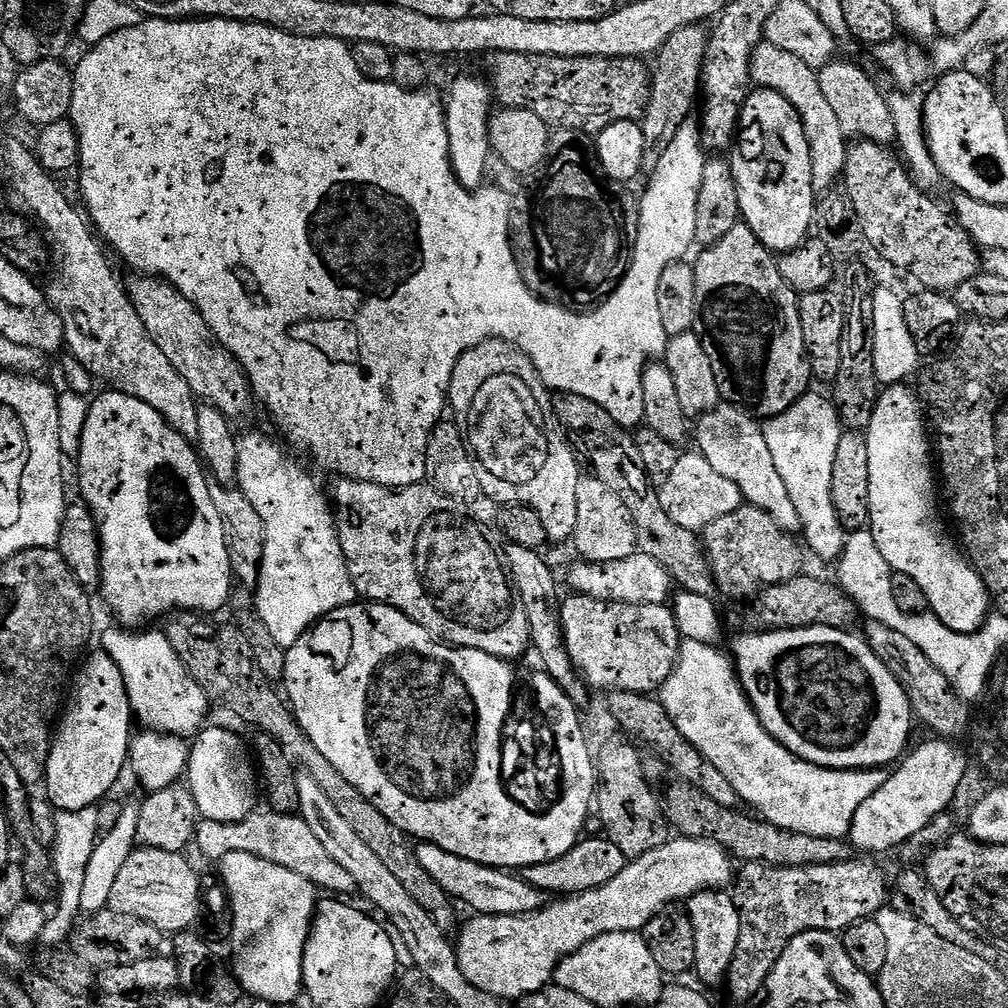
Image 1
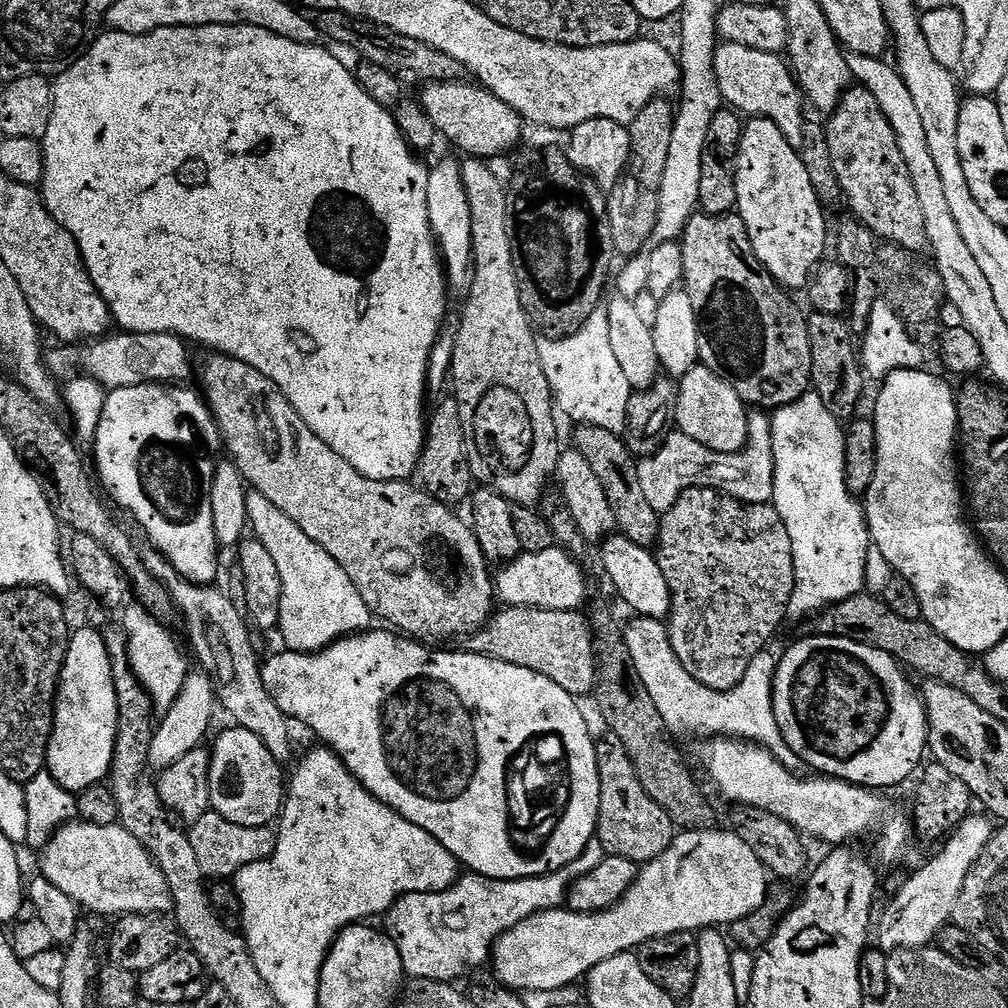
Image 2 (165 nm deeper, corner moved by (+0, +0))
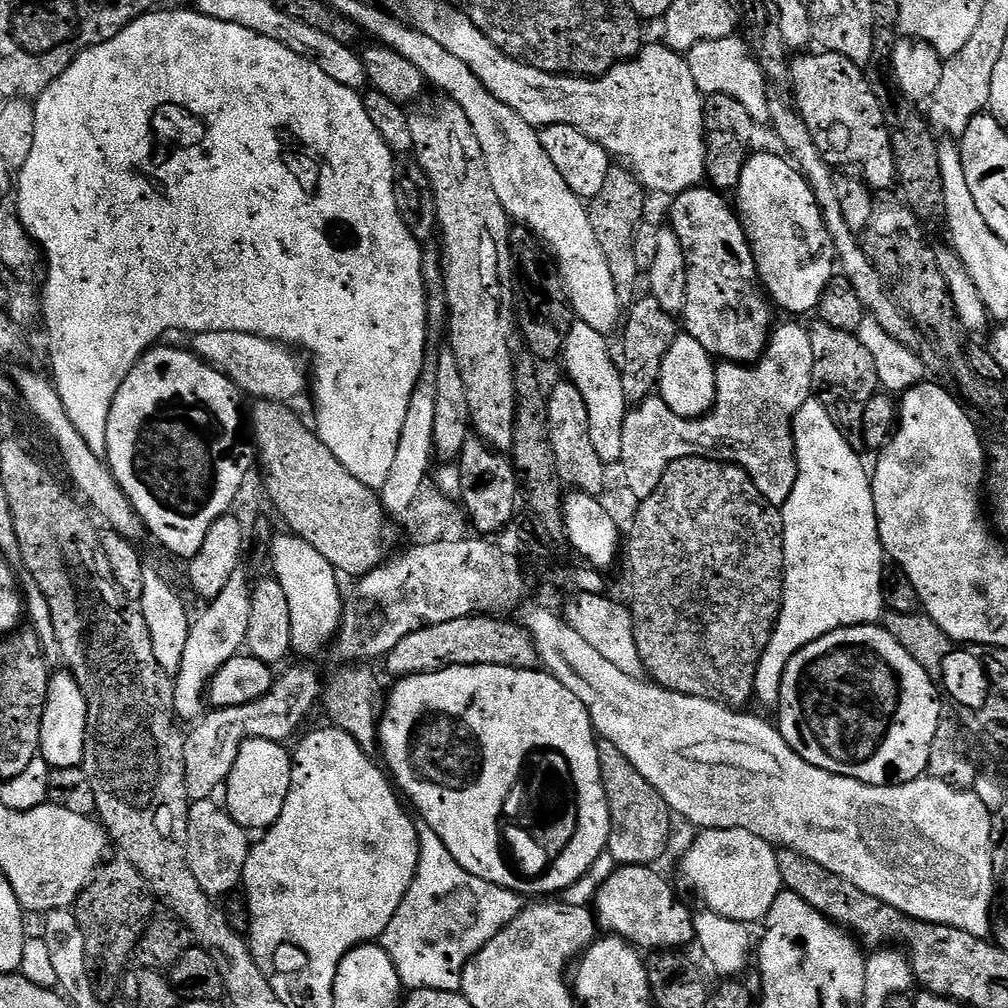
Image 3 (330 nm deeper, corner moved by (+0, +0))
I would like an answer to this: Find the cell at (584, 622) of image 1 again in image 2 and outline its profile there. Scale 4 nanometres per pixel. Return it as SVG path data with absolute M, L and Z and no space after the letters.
M501 607L486 623L463 641L463 651L473 652L510 666L522 666L542 674L562 686L570 695L583 698L596 686L596 651L587 615L579 611L542 610L541 608Z

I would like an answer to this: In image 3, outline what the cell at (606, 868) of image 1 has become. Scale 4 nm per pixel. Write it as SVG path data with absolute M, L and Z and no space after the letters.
M620 866L606 878L594 901L597 925L605 933L619 936L637 949L684 950L696 939L693 909L688 909L676 897L668 880L655 867Z

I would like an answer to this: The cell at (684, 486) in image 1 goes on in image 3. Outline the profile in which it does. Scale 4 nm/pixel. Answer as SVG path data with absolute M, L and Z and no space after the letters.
M777 323L772 330L772 338L768 341L768 349L764 355L749 366L746 364L721 363L716 369L716 405L712 411L695 419L687 420L666 406L659 398L649 398L635 405L624 417L622 426L622 458L620 464L624 468L624 480L630 491L636 495L637 501L650 498L658 486L664 471L675 460L704 456L707 460L723 460L736 464L754 482L754 486L775 508L783 509L786 498L790 498L790 490L794 490L794 482L798 478L798 462L796 447L792 433L792 419L802 410L808 400L813 399L812 375L814 374L814 349L810 347L810 334L805 325Z

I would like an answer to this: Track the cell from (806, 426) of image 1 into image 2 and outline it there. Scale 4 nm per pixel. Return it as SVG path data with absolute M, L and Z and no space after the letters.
M810 390L805 396L799 396L794 402L786 406L775 409L770 416L772 422L772 441L774 442L774 494L772 495L772 504L778 510L786 530L790 534L792 543L792 557L794 558L794 582L793 596L790 598L788 616L809 616L815 617L830 608L832 605L842 602L851 596L857 596L859 592L865 591L866 588L866 554L870 547L870 537L868 534L868 519L864 517L864 510L861 501L853 496L846 484L846 442L844 441L845 425L836 419L836 416L830 410L826 410L826 402L818 398L814 390Z

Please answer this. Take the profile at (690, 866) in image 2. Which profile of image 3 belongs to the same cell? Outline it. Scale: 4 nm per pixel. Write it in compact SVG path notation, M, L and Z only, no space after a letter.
M709 828L688 848L680 864L680 880L704 900L703 907L722 918L752 926L763 921L774 898L784 888L782 874L778 874L777 849L750 830L737 828Z

